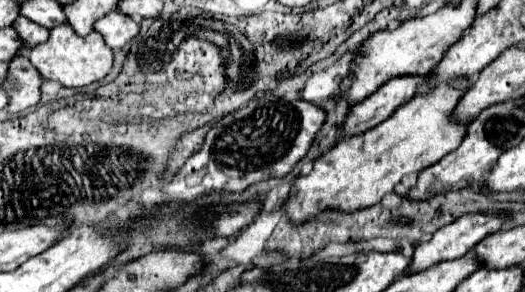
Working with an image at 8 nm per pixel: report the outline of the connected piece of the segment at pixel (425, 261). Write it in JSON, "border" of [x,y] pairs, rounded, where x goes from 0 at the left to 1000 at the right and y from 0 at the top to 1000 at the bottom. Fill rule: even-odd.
{"border":[[[897,733],[897,740],[878,740],[874,753],[836,781],[821,822],[810,822],[802,836],[790,842],[790,863],[787,863],[787,884],[783,884],[783,904],[771,918],[771,932],[764,945],[779,945],[779,938],[790,938],[790,932],[806,932],[836,897],[848,897],[848,890],[867,890],[874,877],[886,877],[890,863],[901,856],[901,842],[909,829],[916,829],[928,801],[935,795],[947,795],[950,781],[958,781],[962,767],[962,747],[954,740],[935,740],[935,733]]]}

